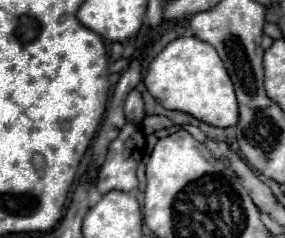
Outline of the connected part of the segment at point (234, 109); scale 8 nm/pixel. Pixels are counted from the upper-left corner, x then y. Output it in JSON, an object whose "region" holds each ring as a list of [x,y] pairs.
{"region":[[[182,36],[172,40],[152,62],[144,78],[150,94],[170,110],[182,110],[212,126],[236,126],[238,124],[238,102],[234,84],[222,64],[222,58],[210,44],[196,36]]]}

